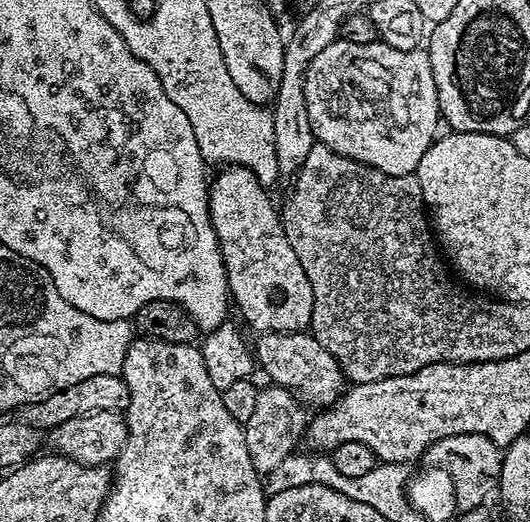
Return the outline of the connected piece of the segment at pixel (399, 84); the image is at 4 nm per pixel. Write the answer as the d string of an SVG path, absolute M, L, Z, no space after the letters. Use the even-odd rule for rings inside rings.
M344 39L333 41L327 47L323 47L323 51L319 51L319 55L315 55L315 59L311 59L311 63L305 72L303 95L306 99L307 119L311 119L313 136L320 144L326 145L331 151L335 151L339 155L350 157L364 165L370 165L371 168L383 171L387 175L416 174L423 155L427 155L427 151L431 148L439 133L439 130L437 130L437 121L439 125L441 108L437 102L435 75L431 75L431 59L429 58L429 54L421 47L412 49L411 51L399 51L380 39L371 43L351 43Z

